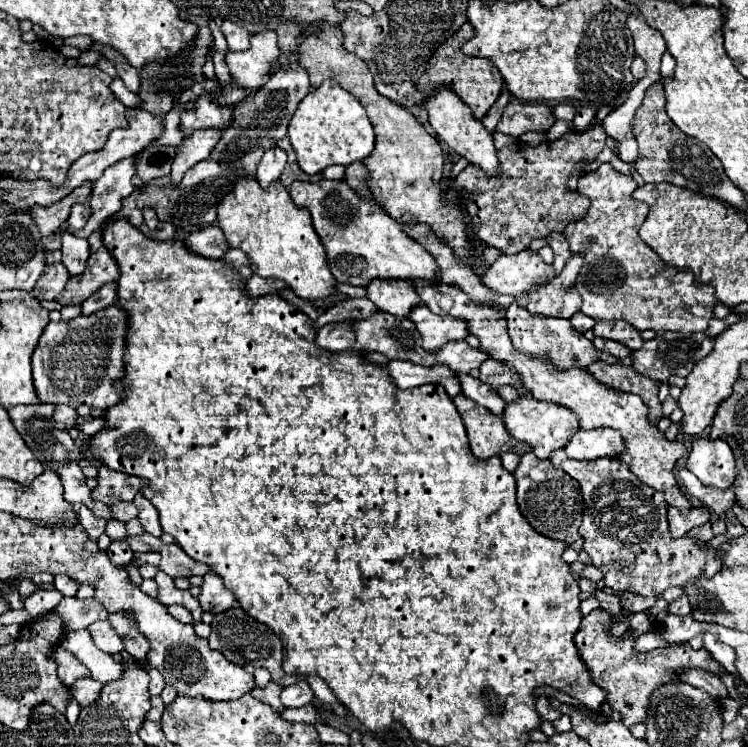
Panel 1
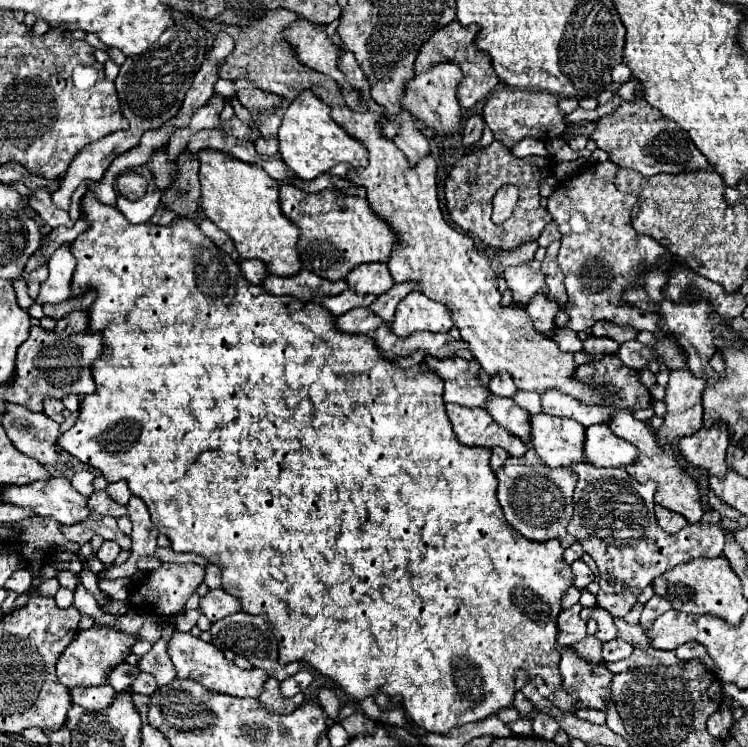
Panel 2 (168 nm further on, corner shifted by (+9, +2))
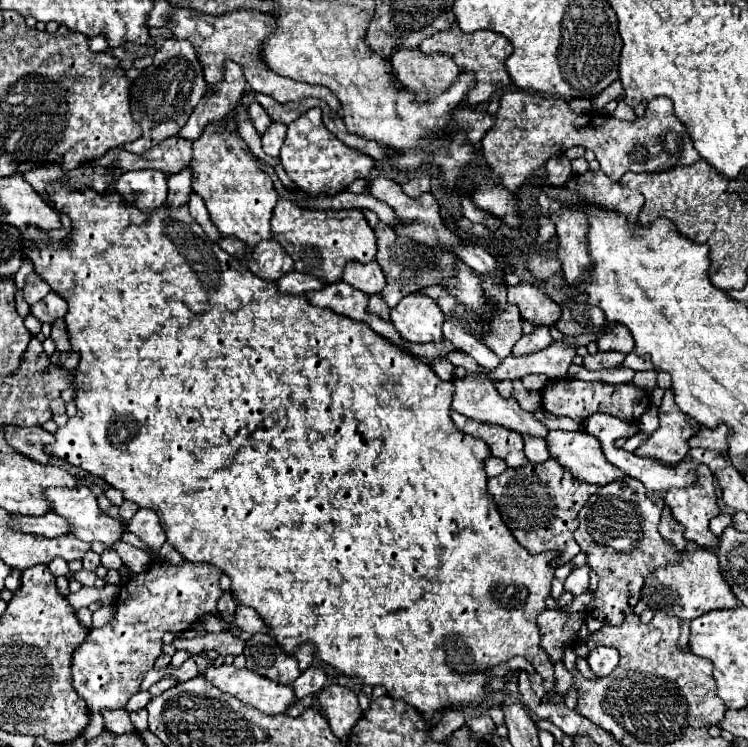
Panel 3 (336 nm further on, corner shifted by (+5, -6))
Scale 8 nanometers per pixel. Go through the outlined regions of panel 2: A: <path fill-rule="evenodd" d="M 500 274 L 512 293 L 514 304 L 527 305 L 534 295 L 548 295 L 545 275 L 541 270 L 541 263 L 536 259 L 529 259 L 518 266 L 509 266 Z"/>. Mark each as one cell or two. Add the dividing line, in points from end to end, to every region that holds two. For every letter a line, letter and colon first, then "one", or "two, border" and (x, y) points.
A: one

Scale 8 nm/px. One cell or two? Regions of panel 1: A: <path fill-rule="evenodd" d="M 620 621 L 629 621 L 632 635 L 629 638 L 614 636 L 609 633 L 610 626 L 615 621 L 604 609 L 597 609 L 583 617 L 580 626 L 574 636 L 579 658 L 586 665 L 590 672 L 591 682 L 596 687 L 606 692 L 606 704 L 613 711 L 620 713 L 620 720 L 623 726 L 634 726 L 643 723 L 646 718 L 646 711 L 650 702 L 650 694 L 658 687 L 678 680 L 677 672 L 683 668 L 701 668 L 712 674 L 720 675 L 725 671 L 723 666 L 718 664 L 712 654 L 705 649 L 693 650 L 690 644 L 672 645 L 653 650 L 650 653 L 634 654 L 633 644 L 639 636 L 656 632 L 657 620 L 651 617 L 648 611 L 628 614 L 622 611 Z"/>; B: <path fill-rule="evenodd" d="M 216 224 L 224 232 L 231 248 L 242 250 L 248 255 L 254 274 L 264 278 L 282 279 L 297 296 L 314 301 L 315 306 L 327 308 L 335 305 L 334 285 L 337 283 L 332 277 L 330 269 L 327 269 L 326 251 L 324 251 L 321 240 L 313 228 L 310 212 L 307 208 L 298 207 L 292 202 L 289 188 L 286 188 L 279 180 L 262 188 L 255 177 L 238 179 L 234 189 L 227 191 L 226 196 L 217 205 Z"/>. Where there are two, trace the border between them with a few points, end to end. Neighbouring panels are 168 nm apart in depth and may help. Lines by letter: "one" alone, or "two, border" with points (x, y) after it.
A: one
B: one

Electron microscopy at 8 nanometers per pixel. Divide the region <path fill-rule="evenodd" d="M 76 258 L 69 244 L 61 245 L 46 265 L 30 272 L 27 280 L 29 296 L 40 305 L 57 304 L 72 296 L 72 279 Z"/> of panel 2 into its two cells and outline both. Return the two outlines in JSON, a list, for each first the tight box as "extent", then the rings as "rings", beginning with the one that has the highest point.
[{"extent":[36,244,76,304],"rings":[[[69,244],[61,245],[46,262],[48,278],[43,282],[36,302],[57,304],[72,296],[72,279],[76,258]]]},{"extent":[27,265,48,301],"rings":[[[40,265],[38,268],[35,268],[33,272],[30,272],[27,280],[27,287],[29,296],[36,301],[36,298],[39,296],[40,288],[48,278],[48,269],[47,265]]]}]

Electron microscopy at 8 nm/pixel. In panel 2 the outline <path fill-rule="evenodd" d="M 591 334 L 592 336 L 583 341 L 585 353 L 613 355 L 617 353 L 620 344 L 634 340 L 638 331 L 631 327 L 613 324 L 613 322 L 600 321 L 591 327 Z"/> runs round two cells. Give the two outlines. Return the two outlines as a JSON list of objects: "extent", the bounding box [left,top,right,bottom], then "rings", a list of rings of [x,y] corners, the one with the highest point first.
[{"extent":[591,321,638,345],"rings":[[[600,321],[600,323],[596,323],[591,327],[591,334],[595,337],[609,338],[620,345],[634,340],[638,331],[631,327],[613,324],[613,322]]]},{"extent":[583,336,620,355],"rings":[[[589,336],[583,341],[585,353],[593,355],[613,355],[620,348],[619,343],[605,337]]]}]

